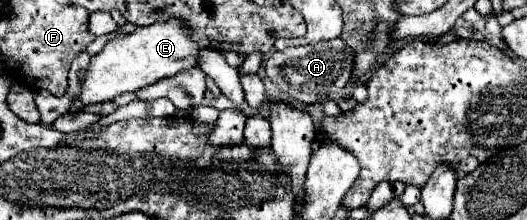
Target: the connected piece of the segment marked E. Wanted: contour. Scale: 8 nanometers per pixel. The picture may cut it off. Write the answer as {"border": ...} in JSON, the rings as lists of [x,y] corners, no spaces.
{"border":[[[165,19],[159,23],[153,23],[149,27],[137,27],[133,33],[121,39],[109,41],[101,53],[97,53],[83,79],[83,89],[79,99],[71,105],[71,113],[81,111],[89,103],[105,103],[113,99],[115,95],[137,91],[145,85],[151,85],[159,79],[171,77],[179,71],[191,69],[199,65],[199,53],[203,47],[199,47],[191,39],[191,29],[185,25],[183,19]]]}

